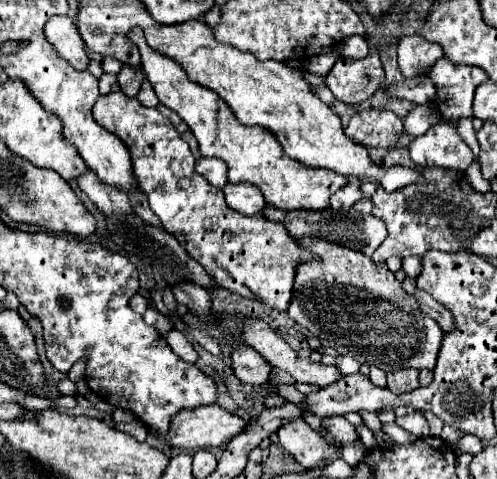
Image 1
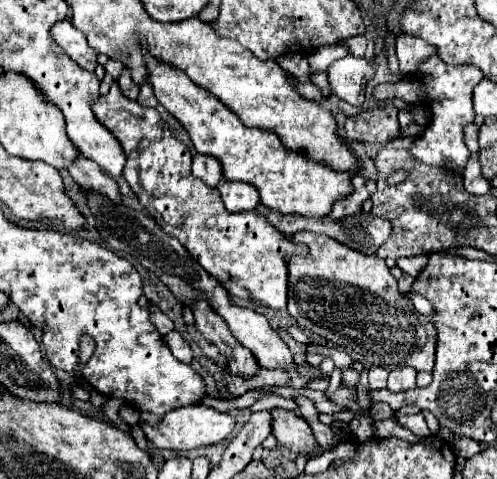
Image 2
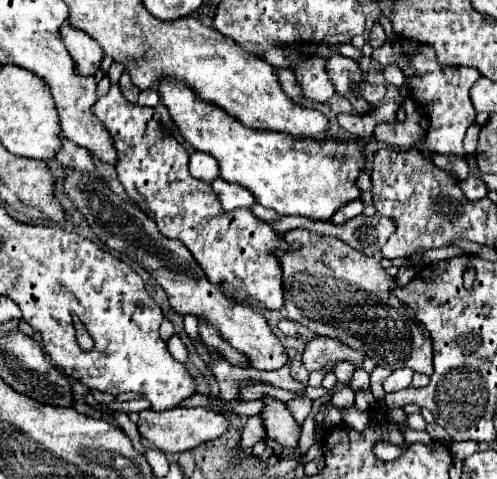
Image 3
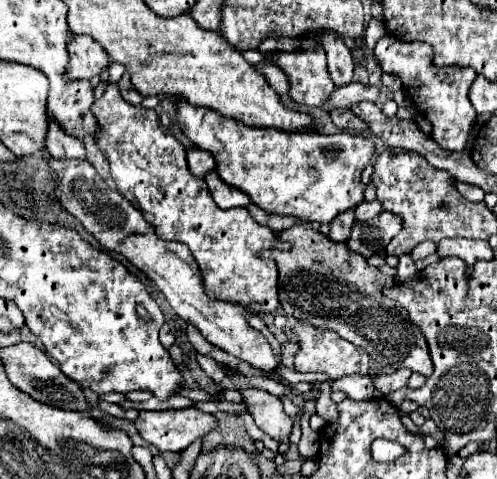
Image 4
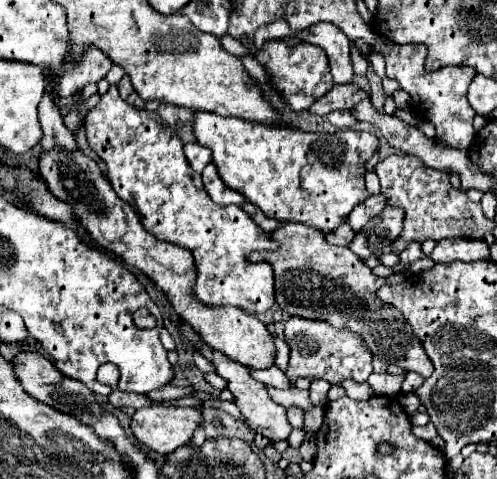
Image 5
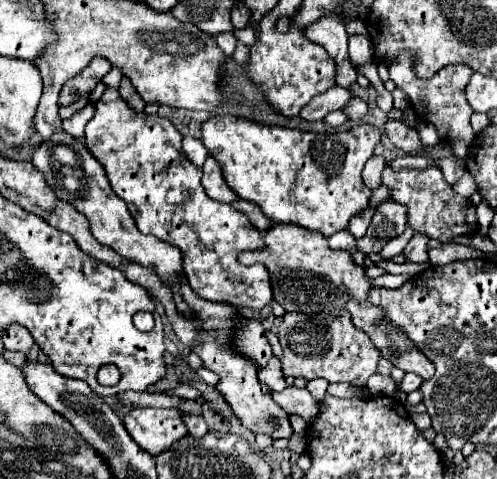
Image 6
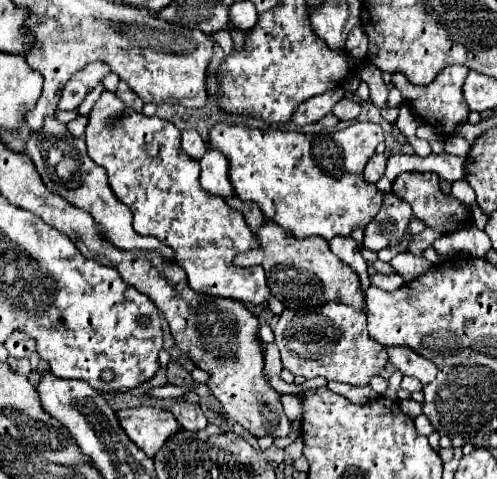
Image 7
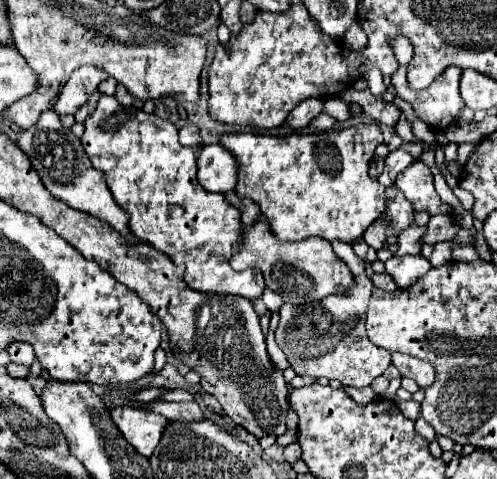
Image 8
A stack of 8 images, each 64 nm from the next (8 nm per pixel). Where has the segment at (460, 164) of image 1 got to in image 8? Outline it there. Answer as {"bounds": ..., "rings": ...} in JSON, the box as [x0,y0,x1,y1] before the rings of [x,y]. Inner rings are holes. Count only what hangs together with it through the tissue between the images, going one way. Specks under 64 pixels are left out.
{"bounds":[394,66,466,130],"rings":[[[448,66],[428,88],[412,92],[406,76],[394,74],[394,86],[396,94],[414,108],[422,122],[426,122],[432,130],[444,130],[462,114],[466,106],[460,96],[460,76],[462,68]]]}

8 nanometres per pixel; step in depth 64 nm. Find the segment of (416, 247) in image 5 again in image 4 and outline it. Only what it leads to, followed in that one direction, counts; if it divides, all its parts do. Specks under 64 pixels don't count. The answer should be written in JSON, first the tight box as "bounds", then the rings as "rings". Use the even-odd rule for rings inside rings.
{"bounds":[396,254,418,282],"rings":[[[406,254],[406,256],[402,256],[402,258],[400,258],[398,274],[396,274],[396,282],[410,280],[410,278],[414,278],[414,274],[416,274],[416,272],[418,272],[418,270],[416,270],[416,266],[414,266],[414,260],[410,258],[410,254]]]}

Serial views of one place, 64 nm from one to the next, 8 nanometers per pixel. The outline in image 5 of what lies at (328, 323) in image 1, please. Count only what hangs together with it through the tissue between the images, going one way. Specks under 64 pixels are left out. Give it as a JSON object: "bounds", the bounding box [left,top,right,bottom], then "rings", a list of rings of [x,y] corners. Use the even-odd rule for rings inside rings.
{"bounds":[250,224,434,378],"rings":[[[284,224],[272,232],[272,238],[280,244],[278,250],[252,252],[250,262],[270,262],[276,280],[276,304],[288,316],[300,316],[306,320],[324,320],[334,328],[348,328],[366,340],[374,356],[386,364],[396,364],[402,370],[418,372],[428,378],[434,366],[424,352],[420,340],[406,320],[396,318],[396,310],[376,298],[384,278],[372,274],[372,270],[346,246],[332,246],[316,228],[304,224]]]}

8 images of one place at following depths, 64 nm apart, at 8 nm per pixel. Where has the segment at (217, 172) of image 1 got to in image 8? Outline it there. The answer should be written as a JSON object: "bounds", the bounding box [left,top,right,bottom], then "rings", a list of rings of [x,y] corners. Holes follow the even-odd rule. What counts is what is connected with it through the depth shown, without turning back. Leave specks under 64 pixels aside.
{"bounds":[180,124,200,150],"rings":[[[188,124],[188,126],[180,128],[180,144],[196,150],[196,146],[200,144],[200,132],[198,132],[196,124]]]}

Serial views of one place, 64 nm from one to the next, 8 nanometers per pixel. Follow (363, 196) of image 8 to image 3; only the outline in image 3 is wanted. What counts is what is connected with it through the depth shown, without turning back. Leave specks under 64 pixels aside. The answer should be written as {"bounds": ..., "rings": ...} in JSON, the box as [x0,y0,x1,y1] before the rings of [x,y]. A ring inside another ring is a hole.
{"bounds":[158,80,364,220],"rings":[[[160,80],[158,94],[182,136],[196,150],[218,160],[220,178],[248,188],[264,208],[276,210],[282,216],[298,214],[312,220],[326,220],[340,206],[360,196],[356,178],[364,166],[362,146],[346,144],[344,148],[344,144],[334,140],[294,140],[280,132],[250,130],[220,106],[200,100],[196,90],[176,80]]]}

